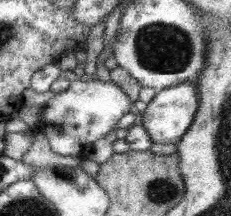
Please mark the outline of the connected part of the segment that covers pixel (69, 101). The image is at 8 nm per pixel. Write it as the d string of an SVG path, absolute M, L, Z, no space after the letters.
M77 79L70 83L66 91L56 94L44 103L35 130L47 136L50 148L57 155L79 156L85 149L91 148L97 139L113 131L117 132L117 122L123 115L129 113L131 105L134 105L131 98L112 81L92 79L88 83Z

